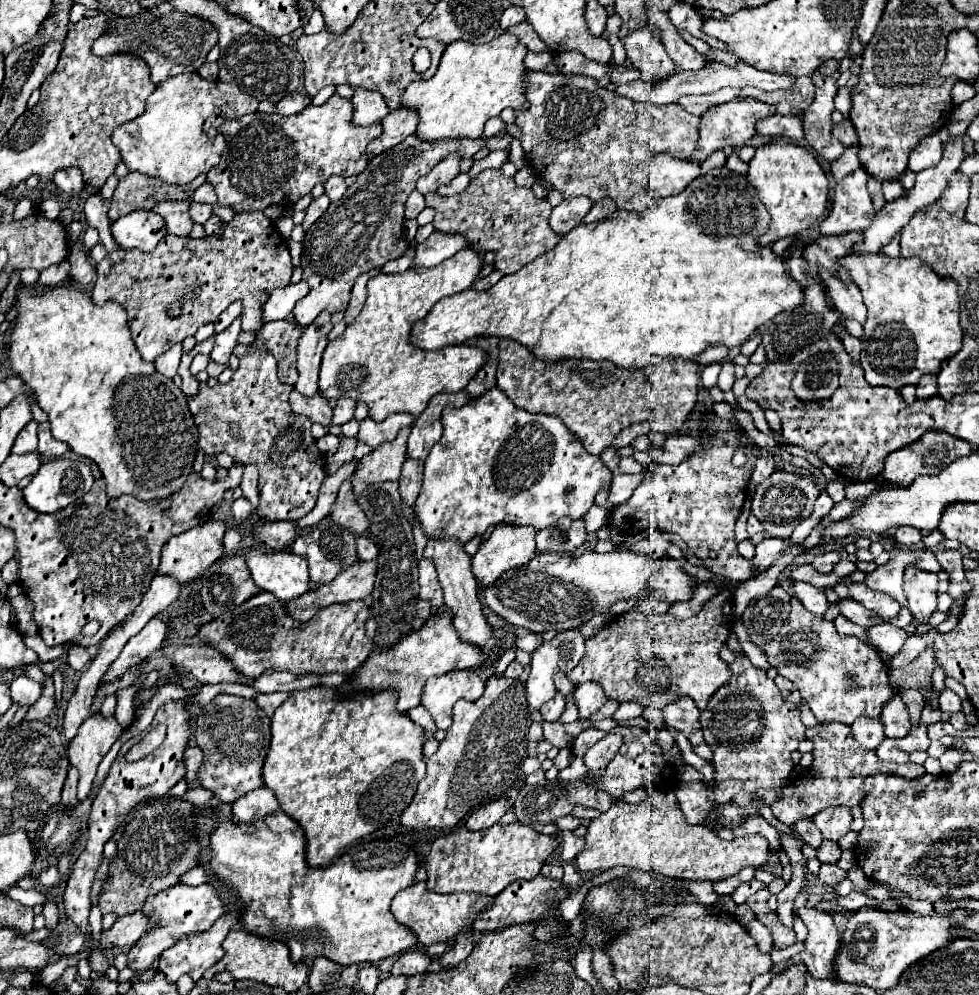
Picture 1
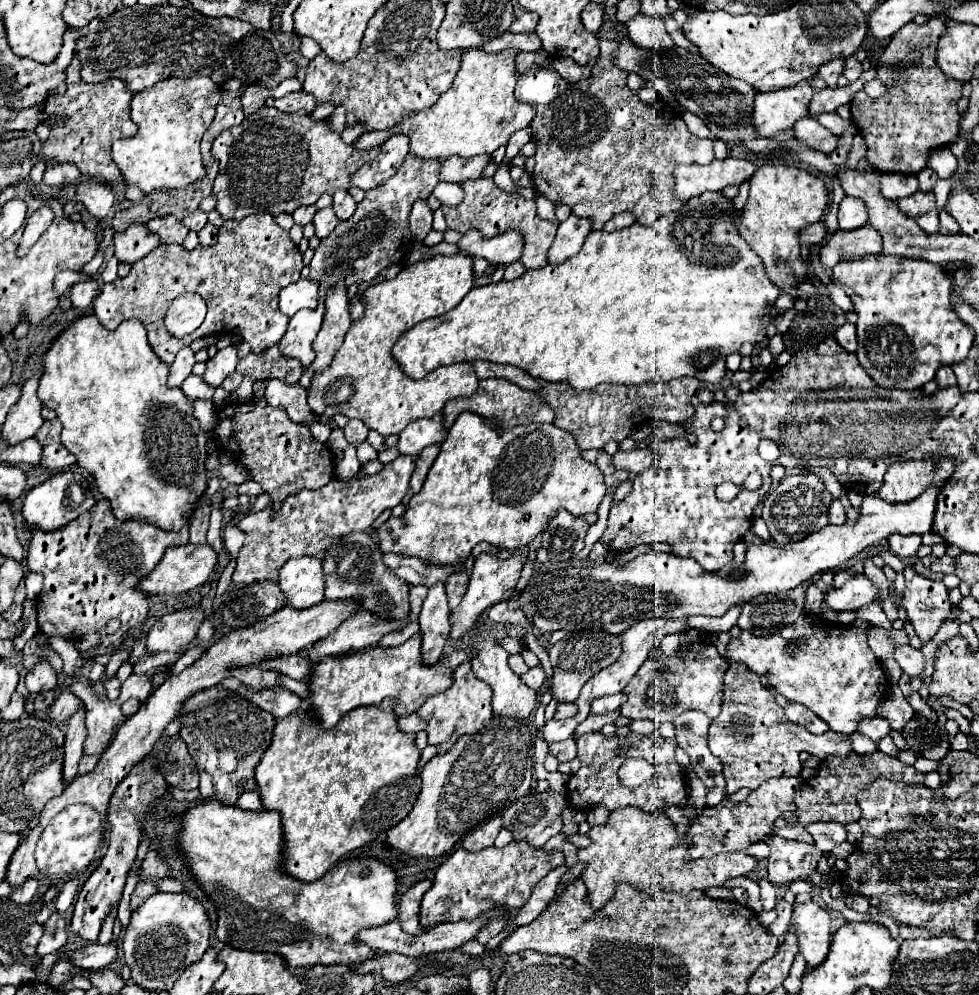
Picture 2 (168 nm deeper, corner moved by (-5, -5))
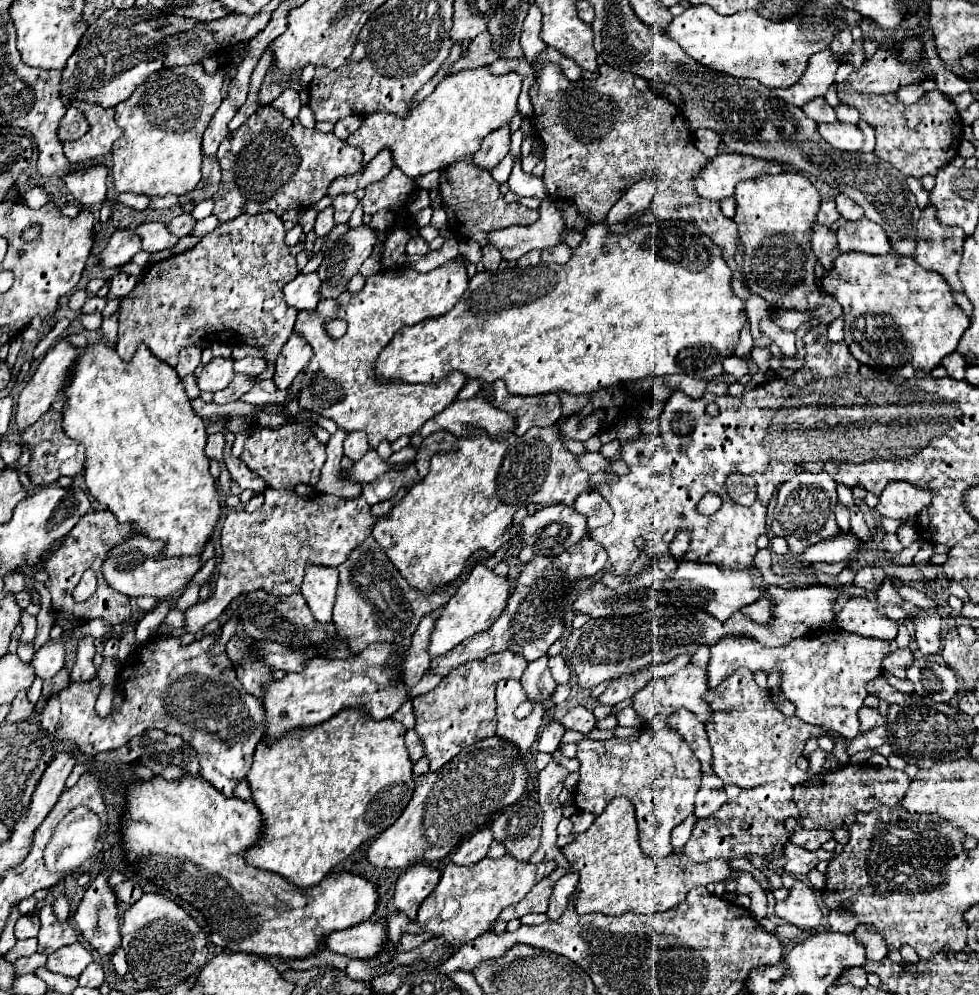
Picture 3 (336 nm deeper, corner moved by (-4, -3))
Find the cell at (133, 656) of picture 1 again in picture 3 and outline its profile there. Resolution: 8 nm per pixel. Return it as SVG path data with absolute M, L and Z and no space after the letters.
M267 489L261 509L255 513L231 511L223 519L223 557L215 593L205 603L199 601L185 611L185 629L189 633L203 629L209 621L215 621L241 593L251 593L257 589L263 589L269 595L285 597L299 593L307 565L339 567L349 557L349 553L371 535L373 523L375 517L371 515L371 507L363 497L353 501L341 499L337 495L305 499L293 489Z

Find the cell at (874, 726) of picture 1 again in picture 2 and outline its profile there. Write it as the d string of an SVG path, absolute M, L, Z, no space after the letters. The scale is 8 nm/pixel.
M882 717L864 719L864 723L860 723L860 727L856 731L862 733L862 735L866 735L866 737L870 737L874 743L878 743L882 737L886 737L890 733L890 725Z

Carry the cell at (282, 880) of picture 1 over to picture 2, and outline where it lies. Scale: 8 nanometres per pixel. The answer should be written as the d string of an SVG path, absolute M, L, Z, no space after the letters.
M204 801L196 807L192 807L188 813L186 813L186 819L182 823L184 831L182 831L182 841L180 841L180 849L182 853L188 857L188 863L190 863L190 871L194 873L194 877L198 879L198 883L202 885L204 893L208 893L212 897L212 903L216 905L218 909L218 927L216 927L216 937L222 941L222 943L228 943L236 949L248 949L248 951L272 951L272 953L278 953L286 959L286 963L290 967L312 967L312 965L356 965L356 963L362 963L366 959L374 959L376 953L374 949L370 949L368 945L362 945L360 941L356 941L356 935L360 933L360 929L370 929L370 927L380 927L380 925L386 925L390 921L394 921L398 917L398 909L396 909L396 891L398 891L398 875L394 871L392 865L384 863L384 861L378 861L378 859L372 859L372 857L356 857L356 859L346 859L346 861L340 861L334 869L330 869L324 877L312 881L312 883L306 883L306 881L300 881L300 879L294 879L292 875L288 875L284 871L284 849L286 849L286 841L284 841L284 835L282 835L282 825L280 825L280 813L278 811L260 811L260 813L254 813L254 811L240 811L238 807L232 807L232 805L222 805L222 803L216 803L216 801Z

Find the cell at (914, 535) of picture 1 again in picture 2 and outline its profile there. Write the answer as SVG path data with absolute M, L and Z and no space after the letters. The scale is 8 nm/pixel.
M892 535L888 539L890 551L898 557L910 557L916 555L918 549L922 547L922 537L920 535Z

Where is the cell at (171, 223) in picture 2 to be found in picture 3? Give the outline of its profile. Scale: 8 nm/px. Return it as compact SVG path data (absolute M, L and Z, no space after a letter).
M143 223L135 229L135 233L141 237L141 249L147 253L171 249L179 239L167 231L163 223Z

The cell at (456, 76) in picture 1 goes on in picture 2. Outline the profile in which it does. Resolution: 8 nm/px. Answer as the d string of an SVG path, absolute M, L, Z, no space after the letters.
M484 49L464 51L452 87L442 93L432 107L406 115L398 125L386 131L366 131L354 145L358 149L370 149L382 145L388 137L402 133L410 137L410 153L422 159L492 153L500 145L506 145L514 131L528 127L536 116L536 110L531 105L516 101L514 97L516 55L516 49L504 49L500 53L486 53Z

